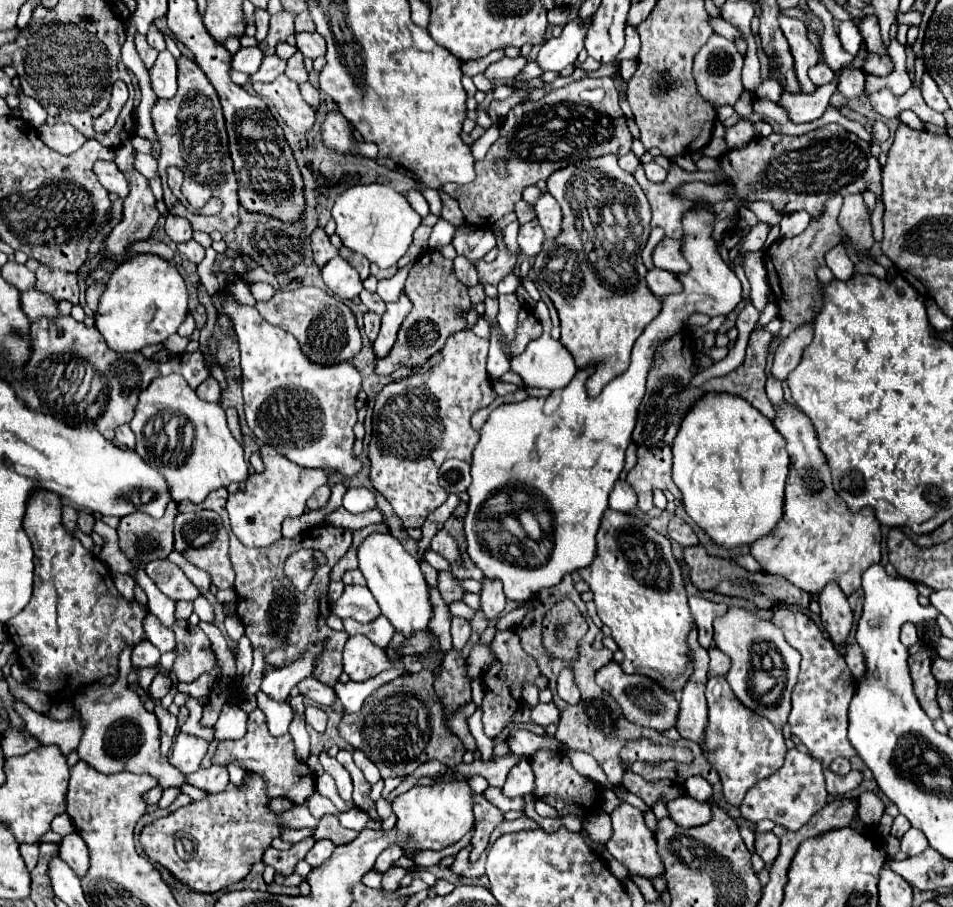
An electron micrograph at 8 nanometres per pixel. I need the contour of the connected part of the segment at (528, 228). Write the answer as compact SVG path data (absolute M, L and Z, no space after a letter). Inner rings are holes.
M531 220L531 222L527 222L527 224L521 224L519 236L517 236L517 244L519 244L519 248L521 248L521 254L535 256L535 254L541 250L543 240L545 240L543 230L539 228L539 224L537 224L535 220Z

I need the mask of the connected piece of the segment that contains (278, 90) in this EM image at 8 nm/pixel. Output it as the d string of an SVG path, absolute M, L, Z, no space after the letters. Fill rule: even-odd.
M281 74L275 82L259 84L259 86L253 86L253 88L259 96L267 98L275 106L279 120L285 126L289 126L295 134L305 136L313 128L315 110L303 100L297 82L293 82L291 78Z

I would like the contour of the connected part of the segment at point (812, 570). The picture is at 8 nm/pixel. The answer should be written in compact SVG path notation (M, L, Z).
M783 404L777 408L773 424L787 440L791 460L785 488L785 510L775 530L753 542L751 556L765 572L779 574L813 596L831 580L835 580L849 596L861 586L863 572L881 560L879 522L869 508L855 514L847 510L847 504L833 490L829 466L819 450L811 420L799 408Z

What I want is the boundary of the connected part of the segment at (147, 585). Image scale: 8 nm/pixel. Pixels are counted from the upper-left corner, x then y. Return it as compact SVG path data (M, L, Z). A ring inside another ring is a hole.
M139 568L139 570L133 572L133 580L135 580L135 582L143 588L143 592L147 594L147 598L149 598L149 602L147 602L149 612L155 614L165 628L171 628L171 630L173 630L173 624L175 624L175 618L173 618L173 600L167 598L167 596L155 586L155 582L151 582L151 578L143 572L143 568Z

